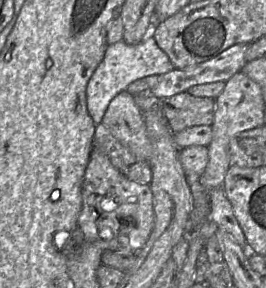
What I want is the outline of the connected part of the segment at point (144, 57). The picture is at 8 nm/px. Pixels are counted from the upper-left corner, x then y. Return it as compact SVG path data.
M152 31L137 44L120 40L108 45L103 60L95 69L86 87L87 109L95 124L102 122L111 100L134 81L152 75L162 75L175 69L168 55L157 45Z

